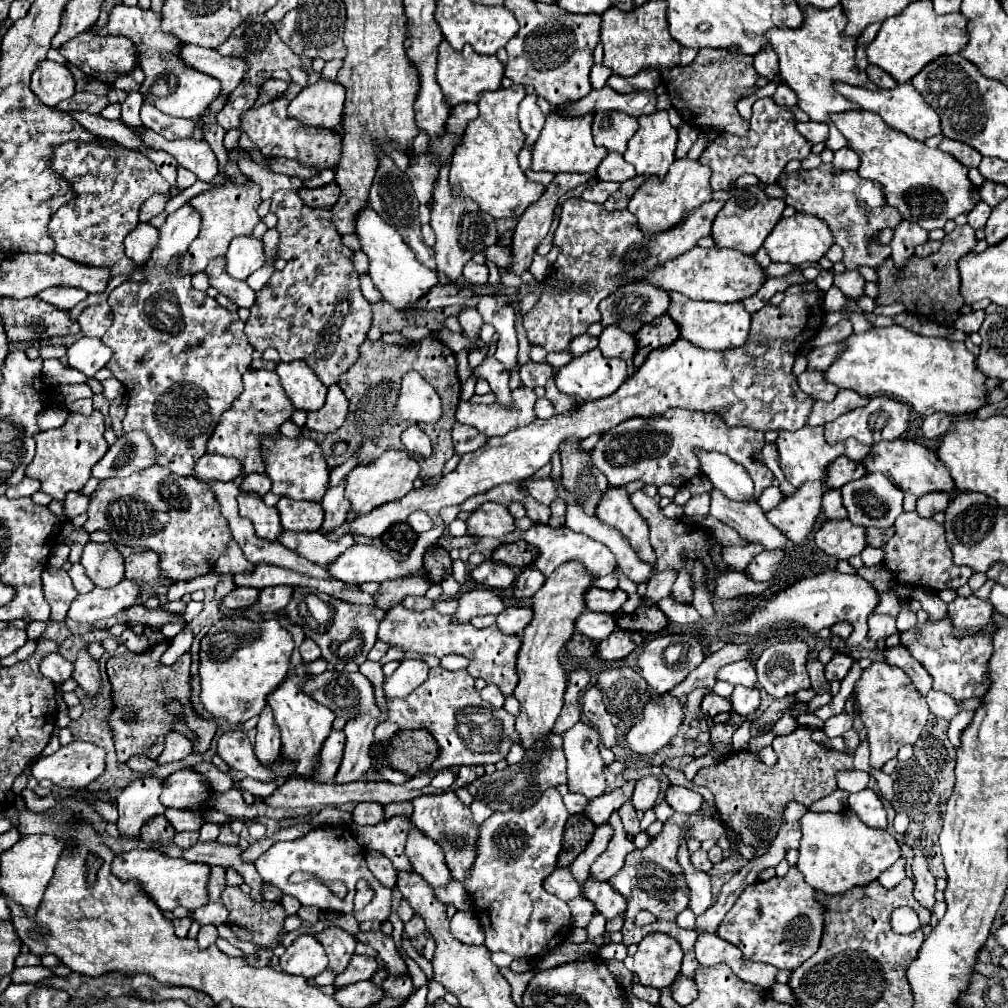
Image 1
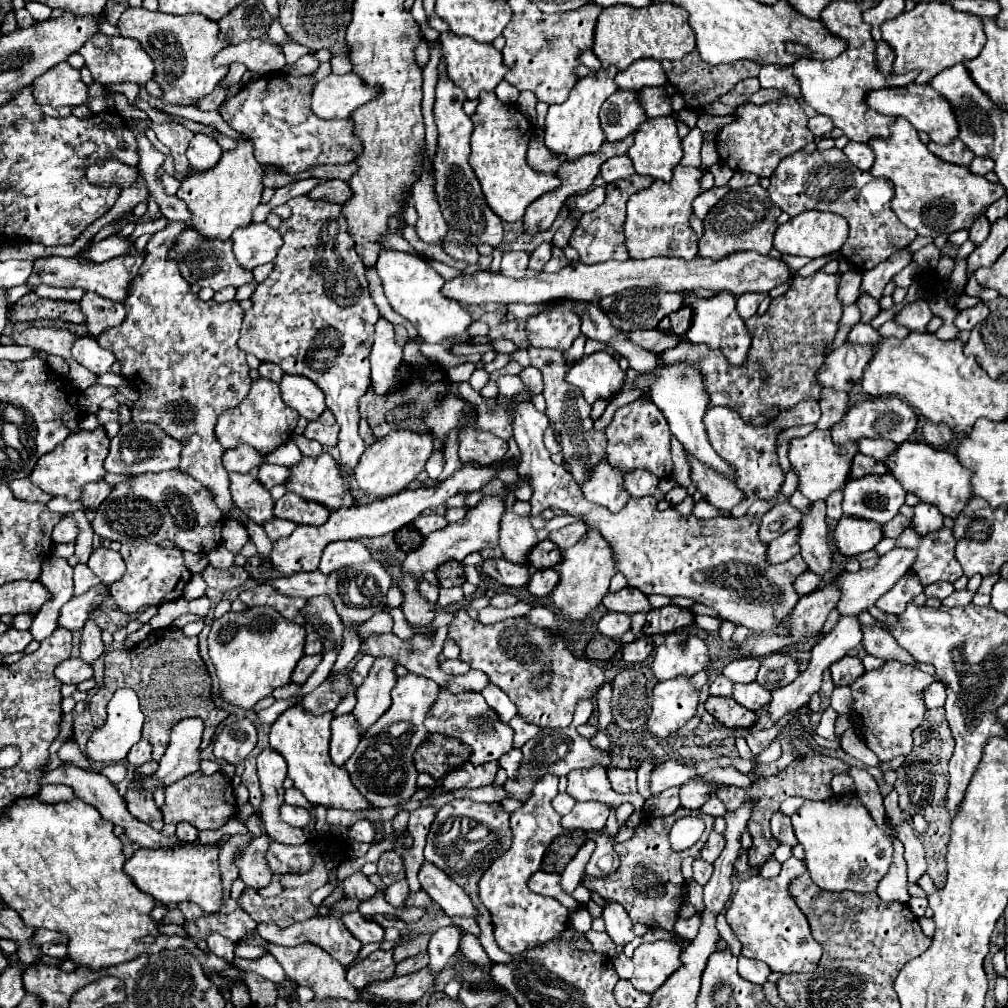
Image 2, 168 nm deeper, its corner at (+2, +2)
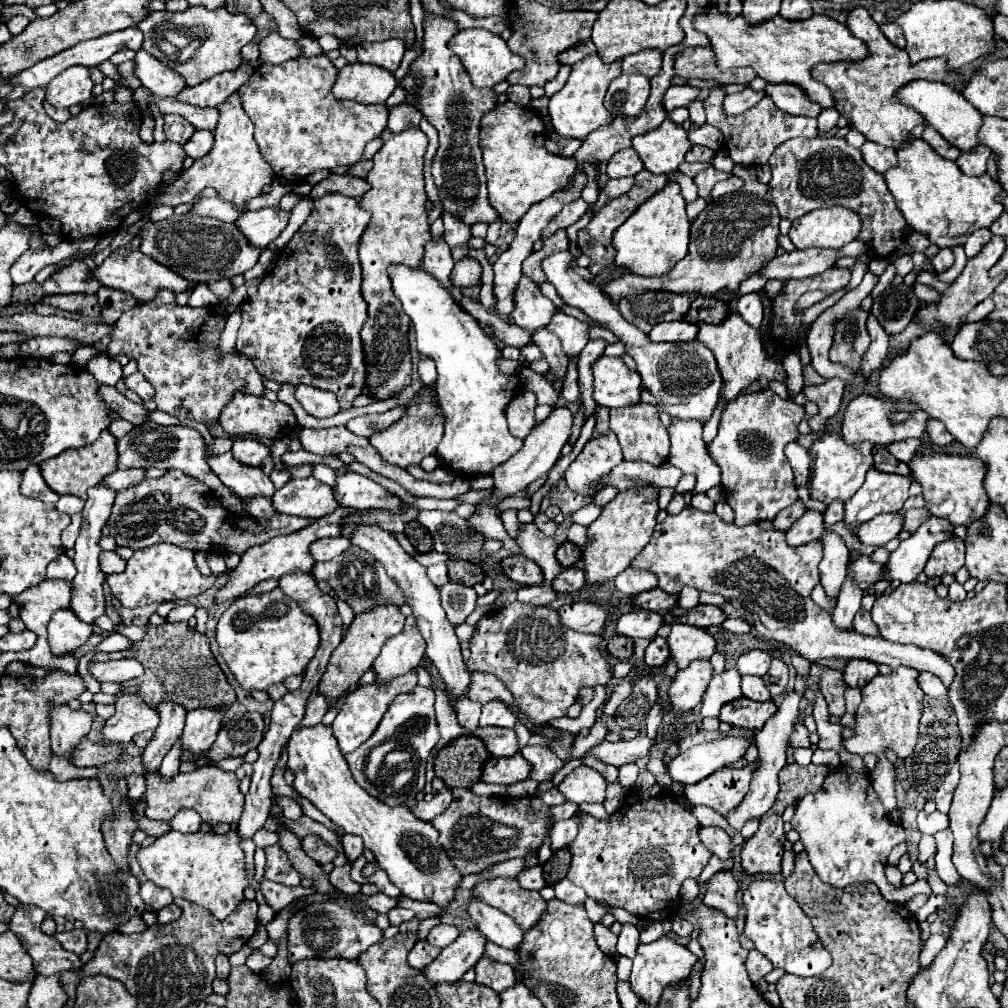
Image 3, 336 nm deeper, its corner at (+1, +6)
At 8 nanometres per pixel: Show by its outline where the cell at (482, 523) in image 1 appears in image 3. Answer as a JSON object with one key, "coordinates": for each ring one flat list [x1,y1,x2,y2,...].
{"coordinates":[[521,524,515,542,519,546,519,554,539,564,545,576,543,584,551,584,551,580,561,572,561,564,555,558,559,544,551,536,545,536,535,524]]}

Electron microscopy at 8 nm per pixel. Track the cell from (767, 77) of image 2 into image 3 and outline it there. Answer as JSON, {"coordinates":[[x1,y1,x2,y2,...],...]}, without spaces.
{"coordinates":[[767,84,765,86,767,96,773,98,775,106,787,114,795,116,817,116,821,112,821,106,811,102,803,88,795,84]]}

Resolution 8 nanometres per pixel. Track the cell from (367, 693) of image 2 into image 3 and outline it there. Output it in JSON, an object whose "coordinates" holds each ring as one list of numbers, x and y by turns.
{"coordinates":[[417,628,403,630,401,634,389,638,381,648,381,654,373,662,375,684,383,686,391,680,417,668,425,656,425,640,419,636]]}

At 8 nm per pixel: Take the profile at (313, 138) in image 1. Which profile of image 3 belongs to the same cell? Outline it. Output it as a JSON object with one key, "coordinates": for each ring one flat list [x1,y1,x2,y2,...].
{"coordinates":[[299,56,279,66,261,64,239,88,241,104,255,124,255,140,273,172,287,182,301,182,317,170,351,166,363,158,367,142,387,126,385,106,341,102,331,96,337,68,327,56]]}

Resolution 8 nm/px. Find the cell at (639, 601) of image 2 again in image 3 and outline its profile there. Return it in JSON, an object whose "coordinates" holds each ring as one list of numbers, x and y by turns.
{"coordinates":[[659,588,647,590,639,596,633,596,633,606,637,608,645,608,645,610,655,610,655,612,667,612,677,604,677,596,665,594]]}

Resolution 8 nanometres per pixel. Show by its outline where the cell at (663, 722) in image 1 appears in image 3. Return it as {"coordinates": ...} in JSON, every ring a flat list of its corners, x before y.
{"coordinates":[[695,660,685,670,679,670,669,686,669,704,673,714,693,710,713,676,713,668,709,660]]}

